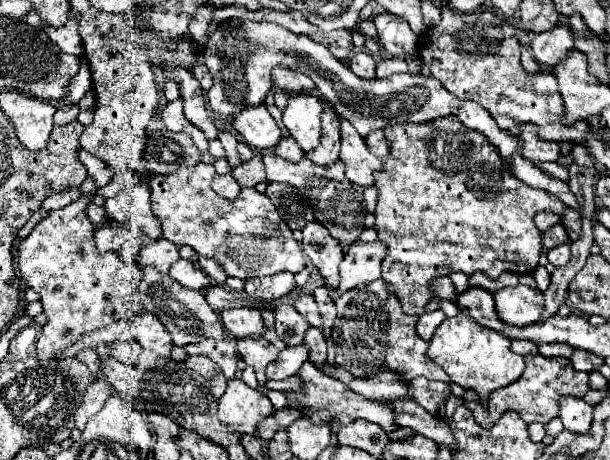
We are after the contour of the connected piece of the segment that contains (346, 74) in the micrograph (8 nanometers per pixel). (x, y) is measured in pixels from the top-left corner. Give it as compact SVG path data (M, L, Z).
M228 22L220 24L212 38L208 38L204 46L204 64L210 70L214 78L214 86L208 90L208 104L216 114L222 116L234 116L244 106L256 106L262 104L268 92L260 92L260 84L266 86L270 80L270 72L276 64L284 68L292 68L298 72L304 72L314 80L326 102L332 104L336 114L344 120L348 120L360 136L368 136L372 130L384 128L386 124L406 124L406 122L430 122L438 116L450 116L454 114L462 124L466 124L472 130L478 130L484 134L500 152L500 156L512 160L512 172L522 182L530 184L532 188L540 188L550 192L552 196L558 196L568 208L578 210L578 200L570 192L568 184L556 178L550 178L542 170L538 170L530 160L522 158L522 150L518 148L518 136L510 136L506 130L500 130L498 124L494 124L494 118L480 106L470 100L458 100L450 92L438 84L434 78L424 78L422 74L394 74L392 78L376 78L376 80L364 80L354 76L348 66L344 66L340 60L336 60L326 46L310 40L308 36L294 34L280 24L274 22L244 22L238 28L232 28Z

